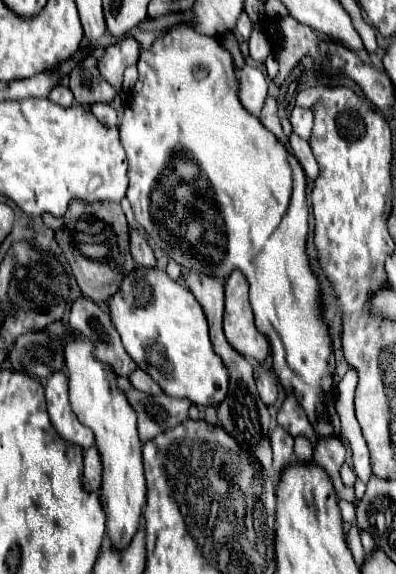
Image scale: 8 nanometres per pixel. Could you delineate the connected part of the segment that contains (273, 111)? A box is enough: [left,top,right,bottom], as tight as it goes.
[261,97,287,145]

